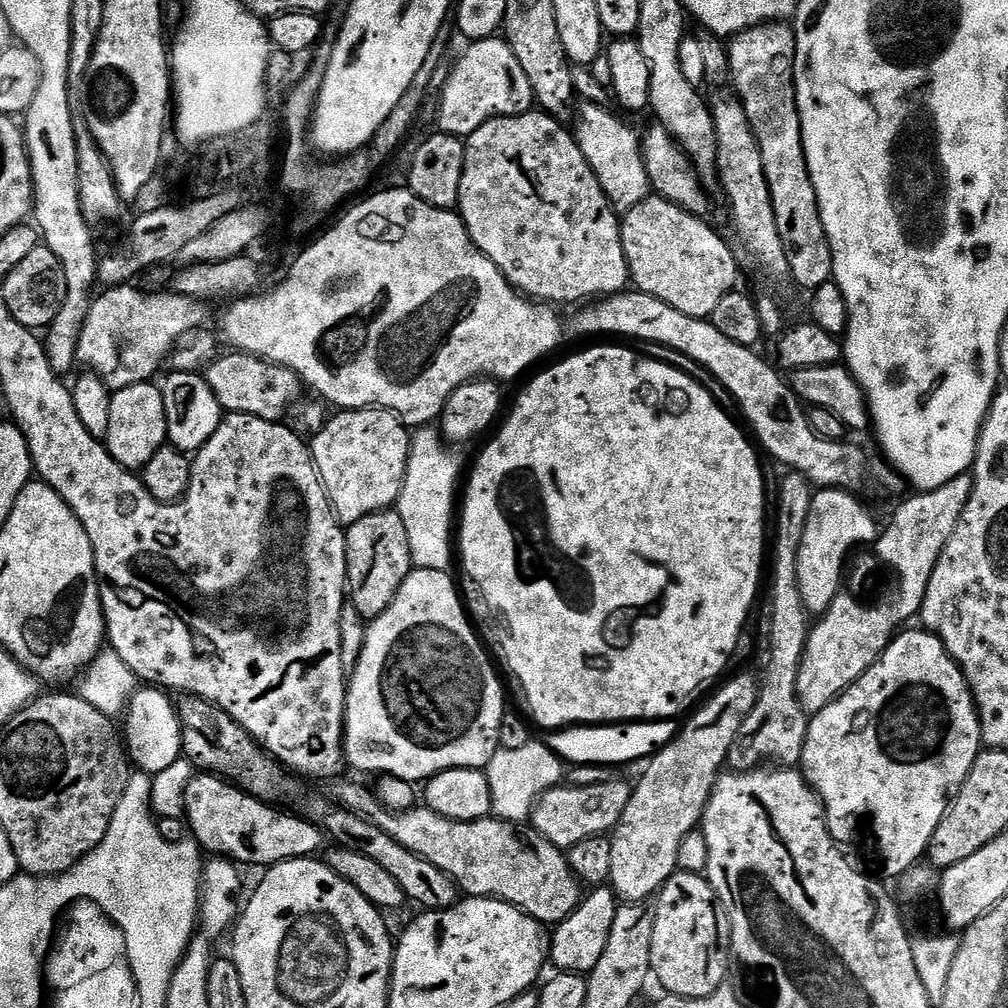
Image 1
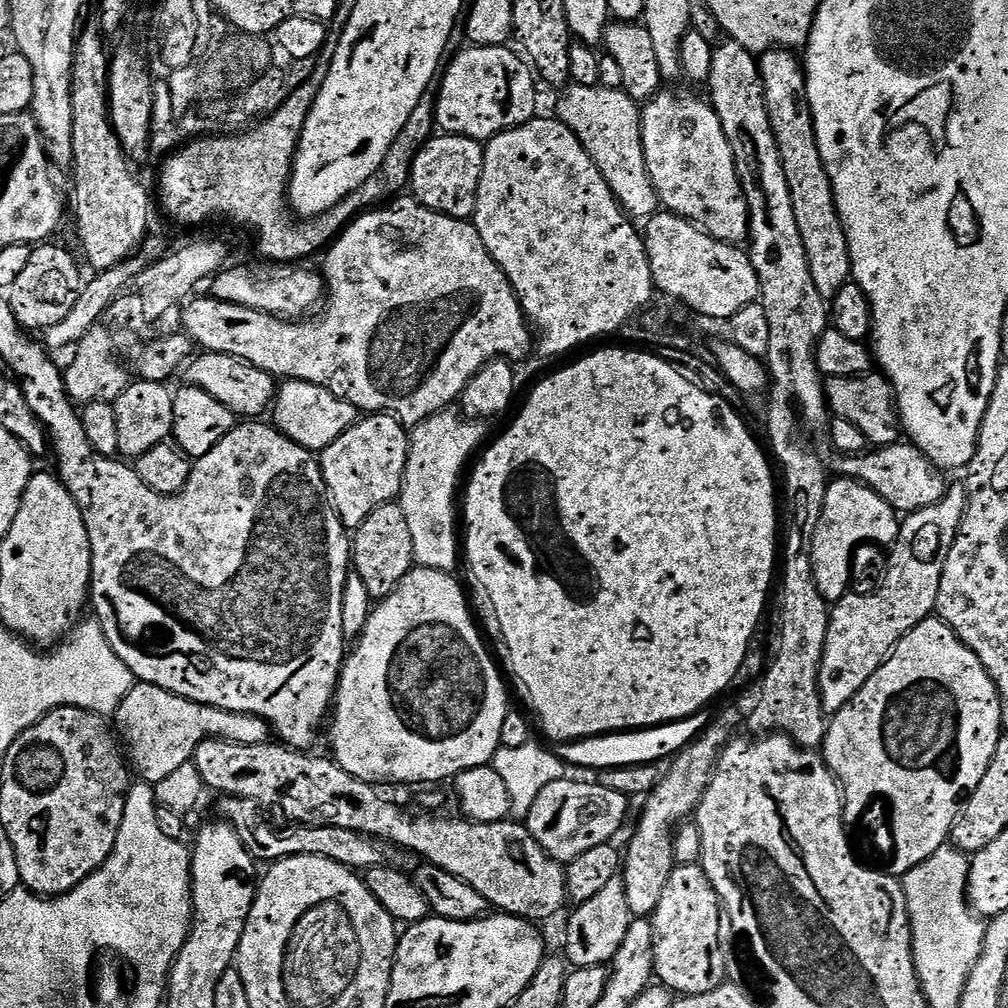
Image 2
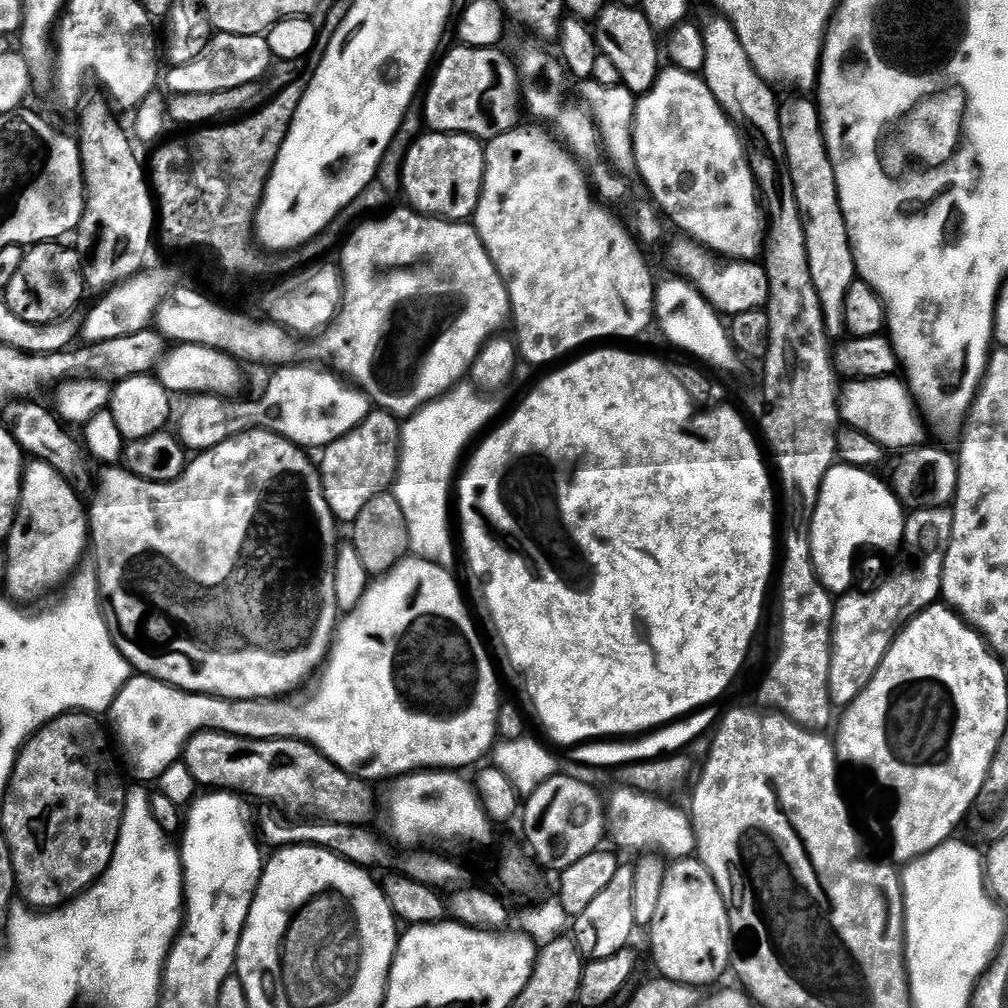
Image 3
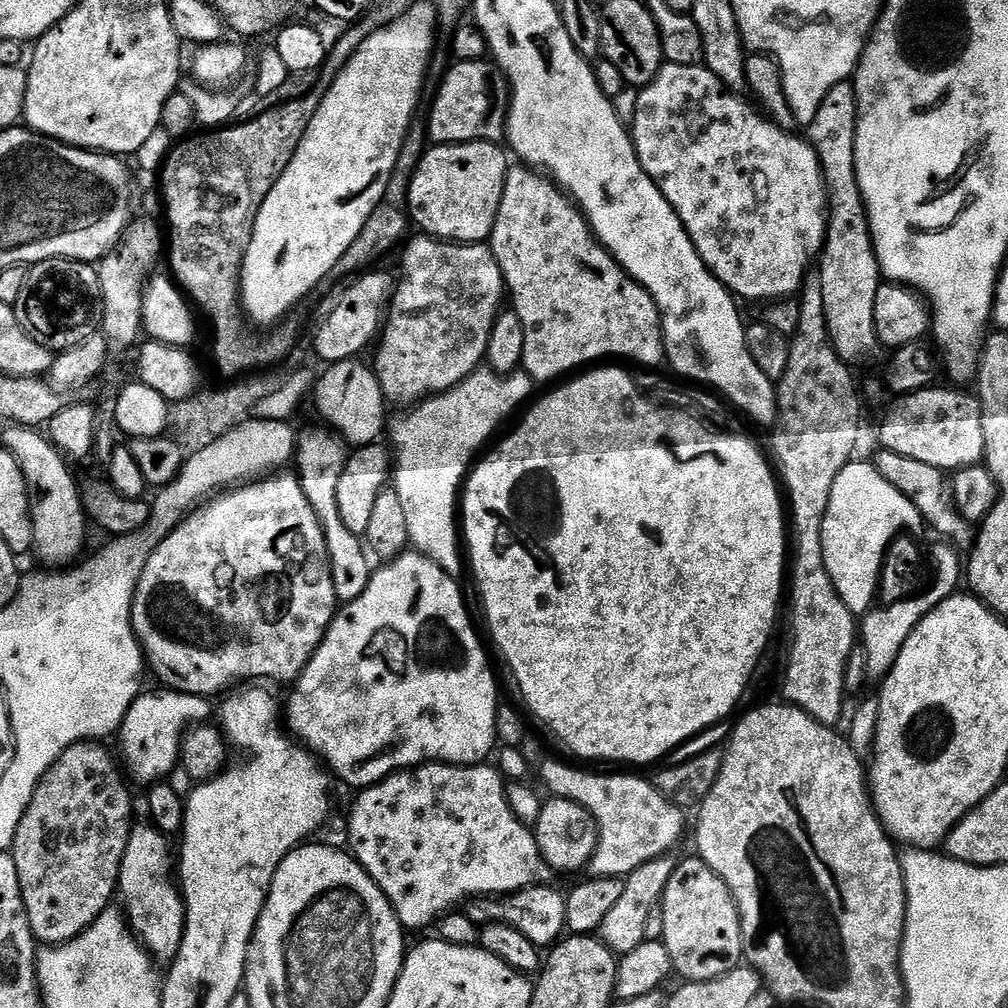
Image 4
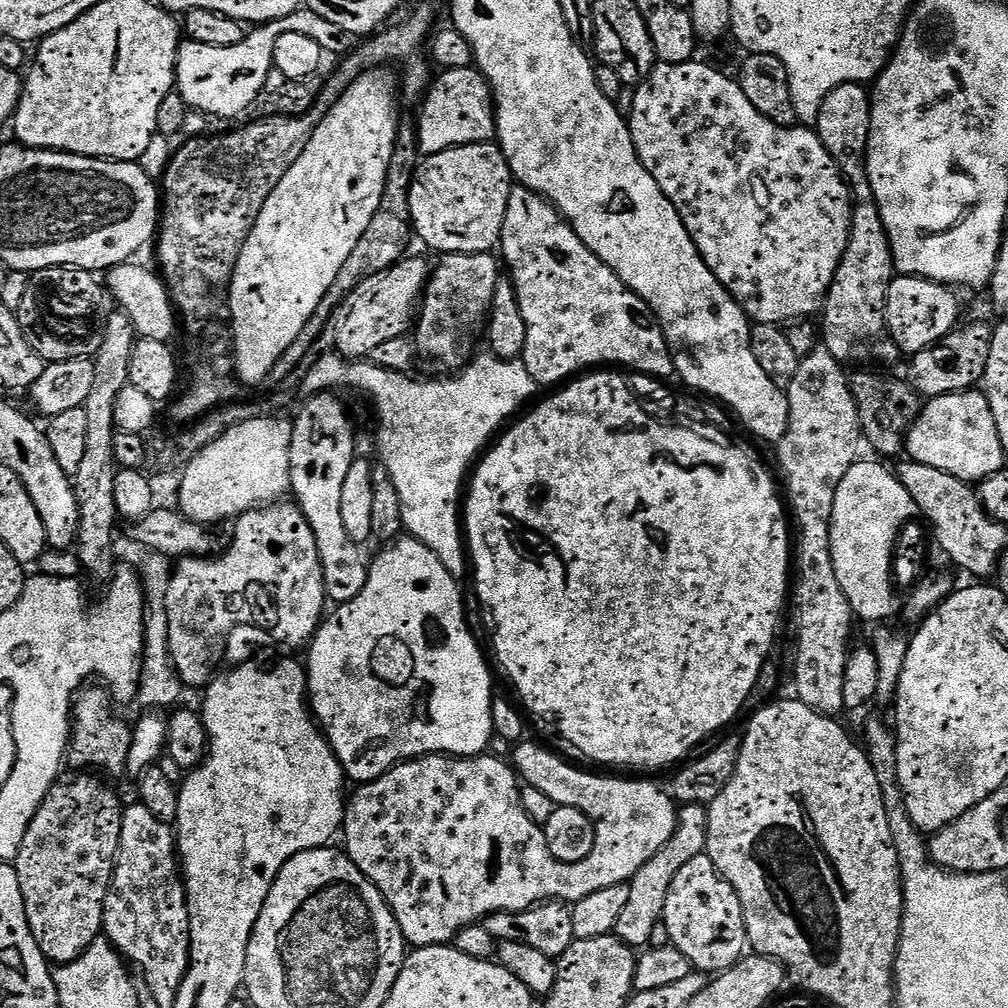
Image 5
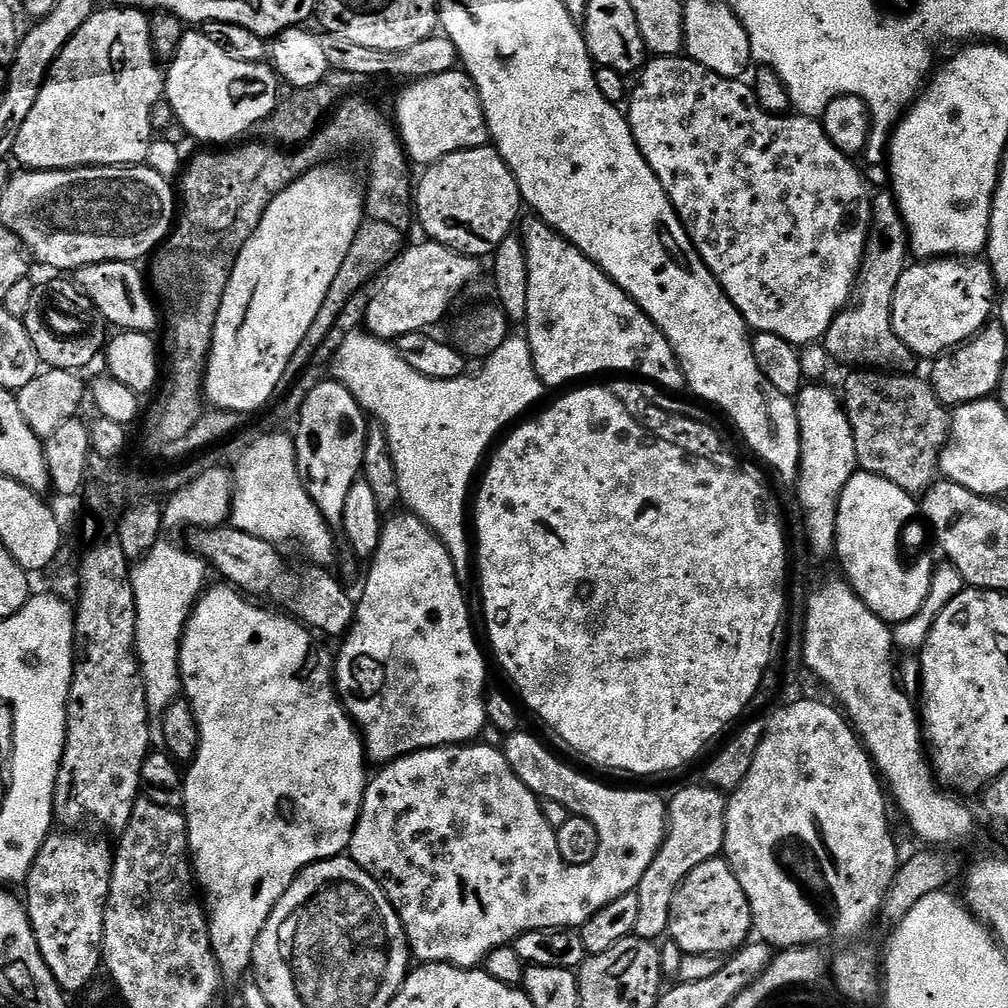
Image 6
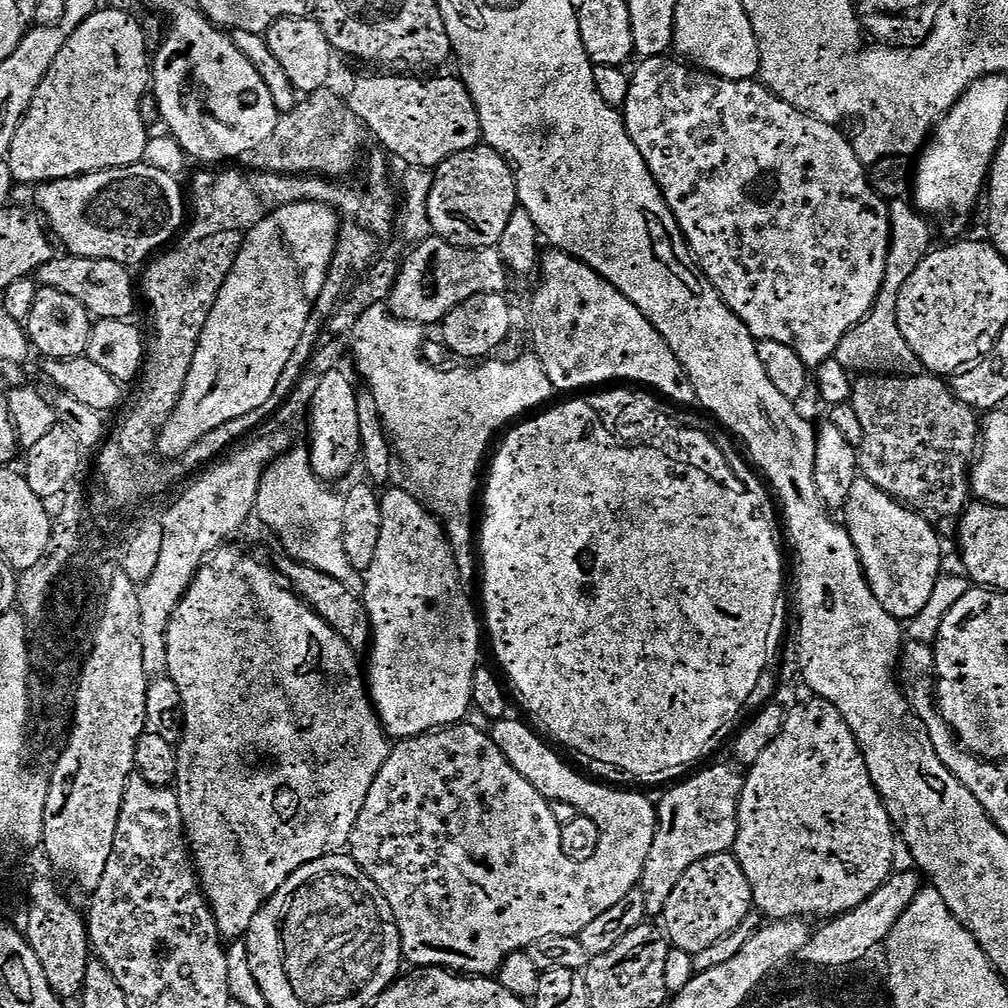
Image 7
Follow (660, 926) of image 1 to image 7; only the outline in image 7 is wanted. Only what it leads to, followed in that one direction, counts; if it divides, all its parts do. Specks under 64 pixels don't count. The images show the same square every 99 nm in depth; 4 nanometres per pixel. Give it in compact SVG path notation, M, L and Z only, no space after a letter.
M722 851L716 853L715 856L703 856L701 860L696 860L689 866L688 869L678 878L678 882L674 886L674 890L670 894L670 898L666 902L666 906L664 907L664 914L662 917L663 927L666 929L666 935L671 941L673 945L676 944L681 948L684 952L704 952L707 948L712 948L716 943L719 942L723 936L728 936L732 931L735 930L736 927L739 926L740 923L743 922L744 919L748 916L748 911L753 911L754 905L752 902L752 887L750 886L750 882L746 878L746 874L742 870L742 866L736 860L735 855L729 854L727 851Z

